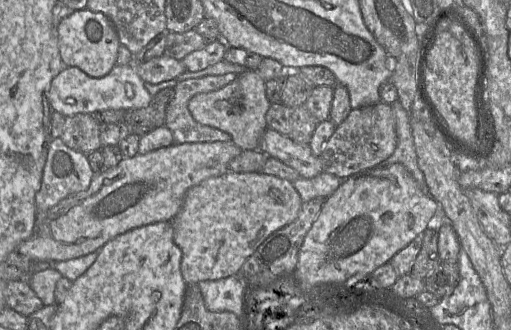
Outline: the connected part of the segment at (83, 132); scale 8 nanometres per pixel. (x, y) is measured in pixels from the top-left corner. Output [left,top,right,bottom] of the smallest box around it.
[60,114,103,155]

